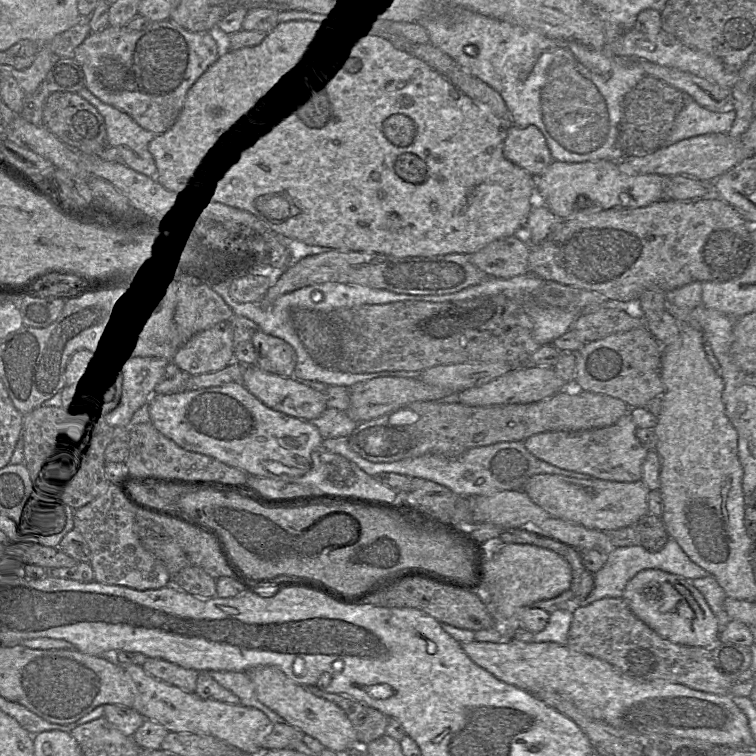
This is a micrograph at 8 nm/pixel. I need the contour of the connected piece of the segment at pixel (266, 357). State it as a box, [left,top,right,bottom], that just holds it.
[252,331,297,377]

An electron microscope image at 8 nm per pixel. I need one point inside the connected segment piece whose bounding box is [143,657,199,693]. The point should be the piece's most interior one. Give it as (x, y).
(186, 679)

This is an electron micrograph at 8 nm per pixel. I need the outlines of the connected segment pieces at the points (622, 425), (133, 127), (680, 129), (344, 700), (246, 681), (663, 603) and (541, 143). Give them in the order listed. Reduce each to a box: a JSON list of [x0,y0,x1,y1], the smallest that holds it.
[[524,412,648,483],[77,87,157,177],[661,95,736,147],[304,686,389,747],[202,671,286,723],[622,569,721,651],[503,125,553,178]]

